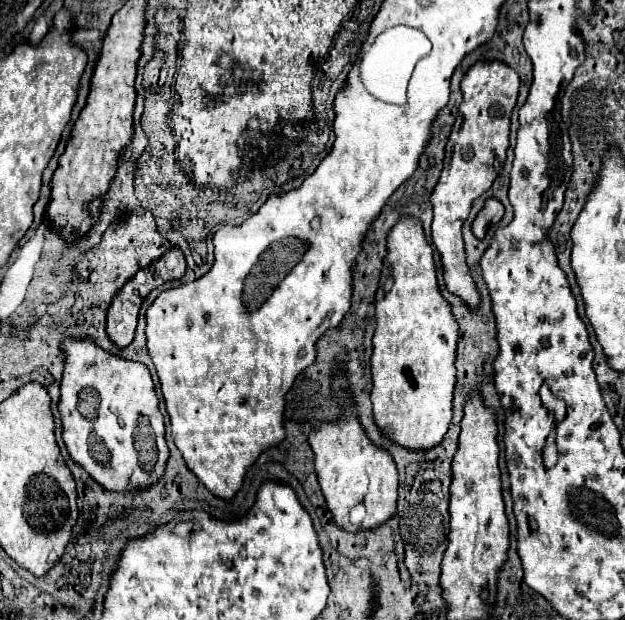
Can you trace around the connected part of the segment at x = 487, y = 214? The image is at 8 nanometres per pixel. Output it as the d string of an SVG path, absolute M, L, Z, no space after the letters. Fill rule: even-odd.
M487 199L483 209L477 213L477 217L473 221L473 233L475 233L475 237L483 239L487 229L491 225L497 225L501 221L501 217L503 217L503 205L501 205L501 201Z

